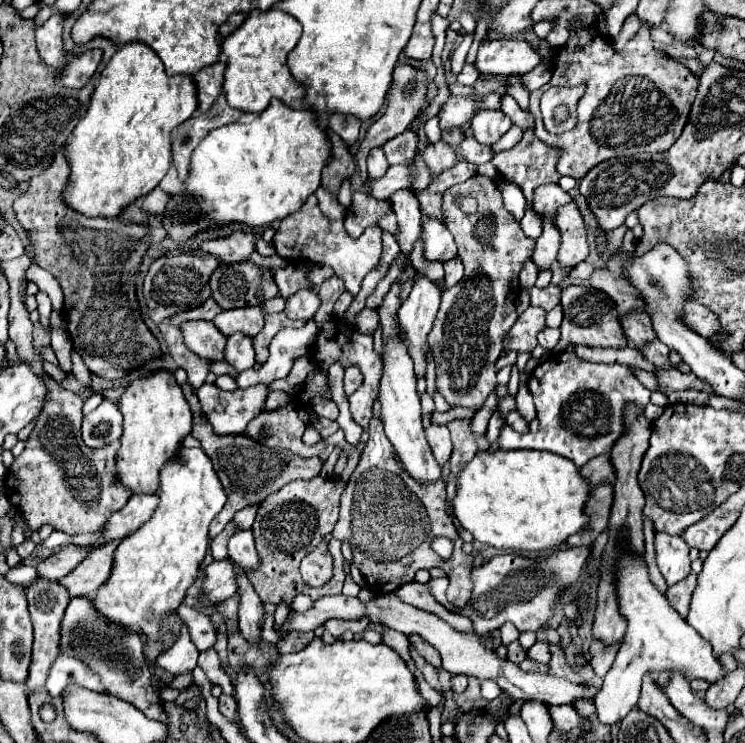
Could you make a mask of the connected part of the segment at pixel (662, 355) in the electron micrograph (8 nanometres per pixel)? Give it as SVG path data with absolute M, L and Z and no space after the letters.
M660 340L656 342L650 342L642 354L648 358L648 362L652 362L656 368L662 368L662 370L674 370L676 366L670 362L670 348L664 346Z

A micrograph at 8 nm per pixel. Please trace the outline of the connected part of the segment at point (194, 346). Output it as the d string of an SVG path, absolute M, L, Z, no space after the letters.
M190 320L180 326L186 346L206 362L224 360L226 336L208 320Z

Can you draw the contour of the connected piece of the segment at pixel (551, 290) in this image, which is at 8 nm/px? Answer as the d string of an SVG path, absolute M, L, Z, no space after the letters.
M546 286L546 288L528 288L528 294L530 294L530 304L536 304L536 306L542 306L544 310L552 310L558 302L560 302L560 292L562 292L562 286Z

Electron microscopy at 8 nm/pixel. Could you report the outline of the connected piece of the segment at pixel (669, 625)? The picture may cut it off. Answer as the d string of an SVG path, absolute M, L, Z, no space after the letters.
M628 552L620 558L616 586L620 598L620 612L628 620L628 630L624 644L620 646L616 660L604 678L600 696L594 698L600 724L614 726L626 718L626 714L638 702L644 672L674 670L688 676L690 680L700 678L708 684L716 684L726 676L726 670L714 656L712 646L708 646L708 642L704 642L704 638L700 638L700 634L692 626L688 626L688 622L680 618L676 610L672 610L666 596L662 596L648 580L646 562L642 558L630 556Z

